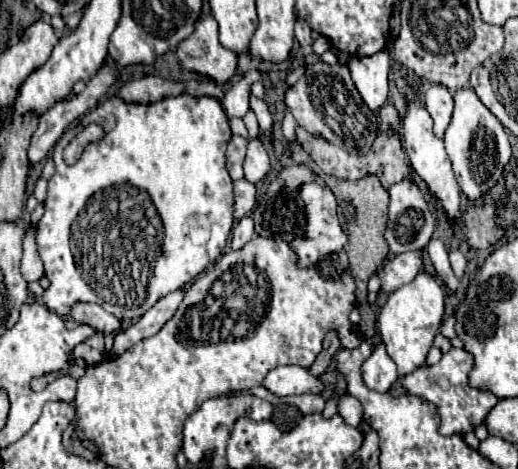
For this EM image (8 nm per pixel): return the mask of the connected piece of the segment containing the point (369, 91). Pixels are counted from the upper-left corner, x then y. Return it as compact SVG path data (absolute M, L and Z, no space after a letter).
M387 49L371 57L351 57L349 61L353 81L371 111L381 109L387 101L389 67L391 67L391 53Z

